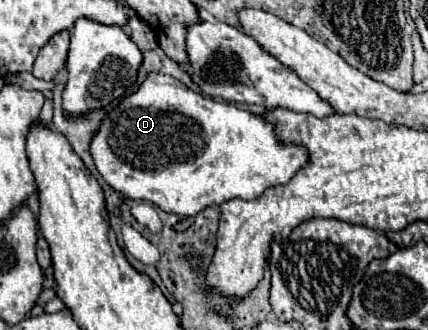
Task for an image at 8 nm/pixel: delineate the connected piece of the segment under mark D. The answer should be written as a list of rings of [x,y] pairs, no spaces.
[[[151,73],[137,93],[125,97],[121,105],[105,117],[97,137],[91,141],[91,155],[99,173],[115,191],[127,199],[151,201],[159,209],[181,217],[197,215],[209,205],[221,205],[235,197],[257,199],[265,189],[289,183],[309,161],[309,153],[303,145],[283,143],[275,135],[273,123],[265,121],[261,115],[195,93],[181,81],[161,73]]]

